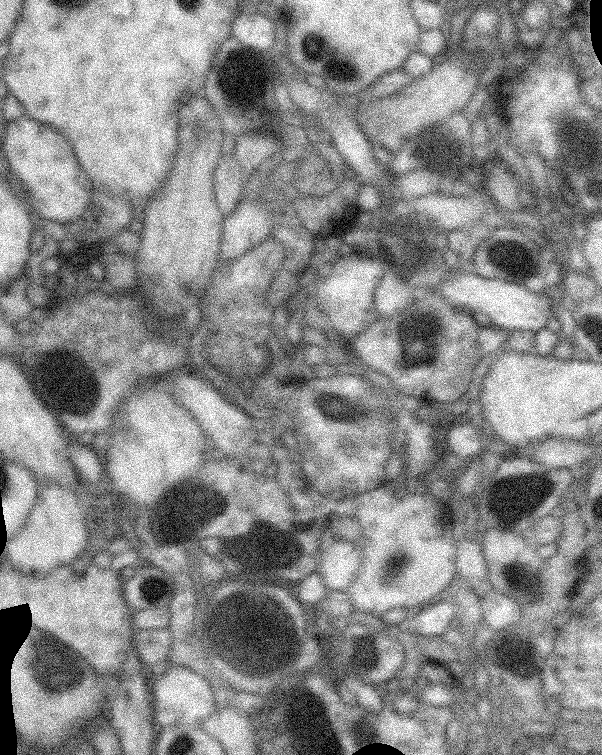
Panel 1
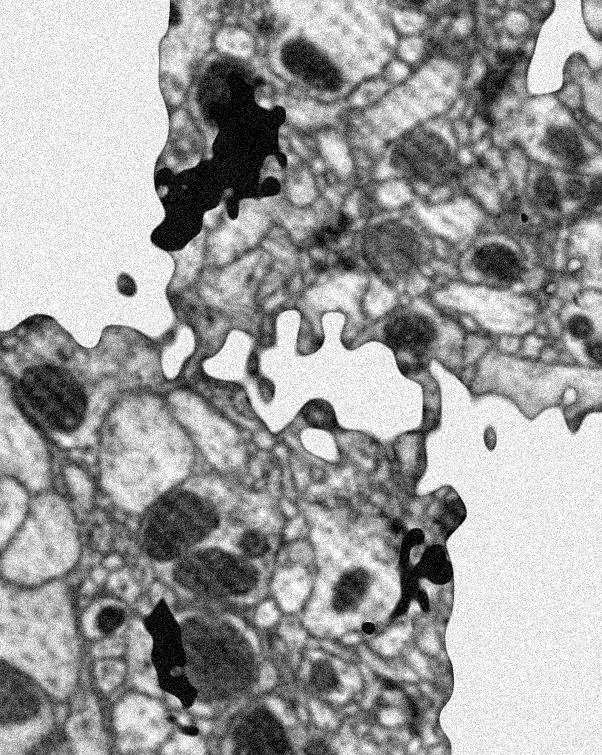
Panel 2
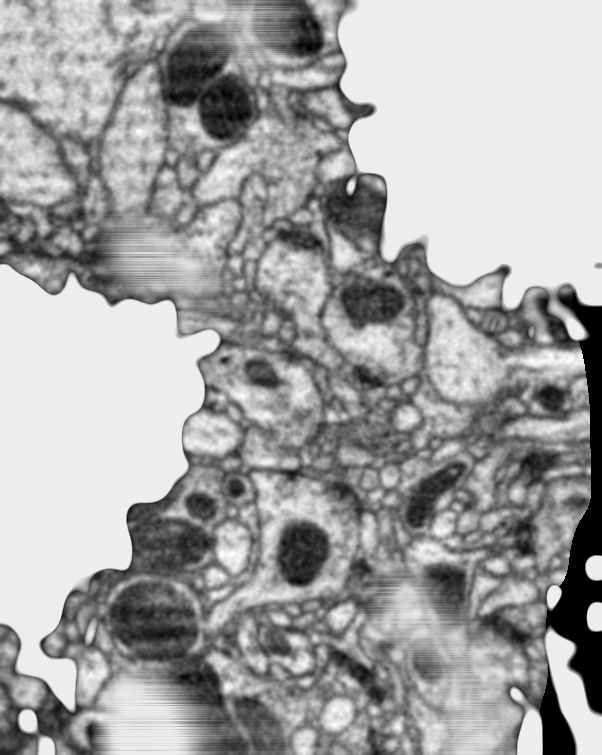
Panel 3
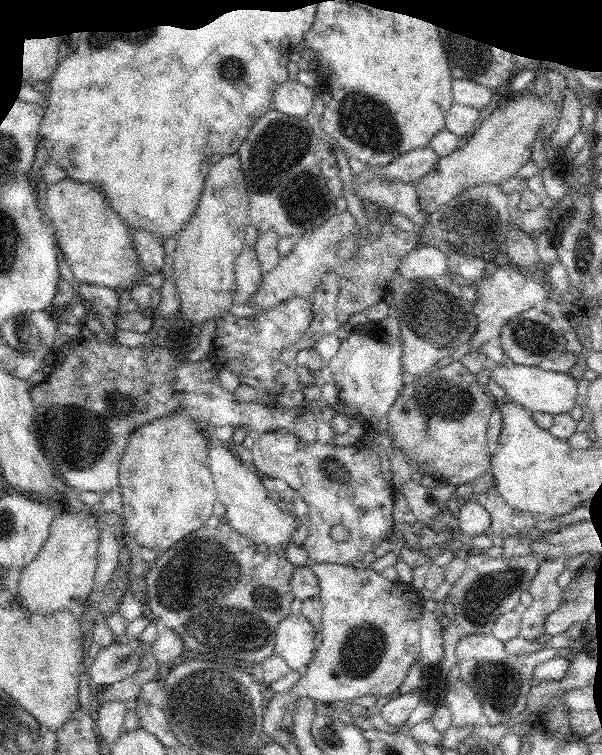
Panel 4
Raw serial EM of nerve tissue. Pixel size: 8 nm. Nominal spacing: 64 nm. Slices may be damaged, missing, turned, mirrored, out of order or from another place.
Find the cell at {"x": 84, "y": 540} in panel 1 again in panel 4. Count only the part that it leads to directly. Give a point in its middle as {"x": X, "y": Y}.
{"x": 61, "y": 578}

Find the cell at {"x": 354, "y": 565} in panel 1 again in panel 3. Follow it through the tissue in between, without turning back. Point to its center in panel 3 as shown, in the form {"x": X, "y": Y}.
{"x": 233, "y": 542}

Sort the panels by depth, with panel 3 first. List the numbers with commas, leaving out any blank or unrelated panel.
3, 4, 2, 1

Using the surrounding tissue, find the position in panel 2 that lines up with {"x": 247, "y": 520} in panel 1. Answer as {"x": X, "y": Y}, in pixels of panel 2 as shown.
{"x": 240, "y": 531}

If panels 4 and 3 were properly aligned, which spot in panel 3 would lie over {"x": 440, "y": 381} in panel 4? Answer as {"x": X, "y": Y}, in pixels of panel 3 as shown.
{"x": 370, "y": 283}

